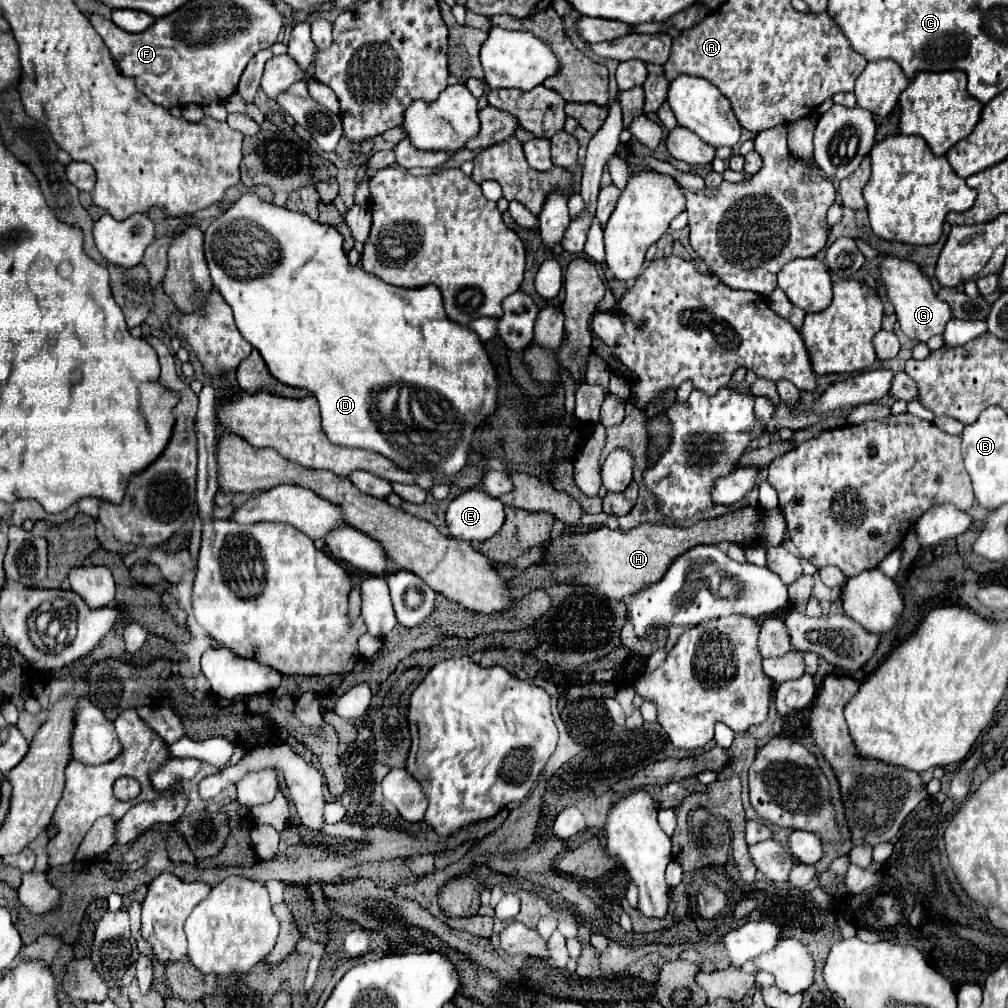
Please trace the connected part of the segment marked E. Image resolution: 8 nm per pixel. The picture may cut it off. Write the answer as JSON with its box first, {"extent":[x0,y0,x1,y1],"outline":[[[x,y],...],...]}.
{"extent":[446,488,504,540],"outline":[[[472,488],[456,496],[446,512],[450,534],[456,540],[488,540],[504,524],[504,504],[480,488]]]}

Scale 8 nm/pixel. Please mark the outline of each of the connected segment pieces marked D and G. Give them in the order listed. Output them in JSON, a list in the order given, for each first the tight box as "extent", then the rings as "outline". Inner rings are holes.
[{"extent":[204,192,498,472],"outline":[[[254,192],[244,194],[230,210],[222,212],[204,230],[204,254],[206,254],[212,282],[216,284],[216,290],[222,294],[222,298],[230,304],[240,334],[262,354],[270,374],[276,380],[288,386],[308,388],[318,398],[322,428],[328,440],[332,440],[332,444],[374,450],[410,472],[418,472],[418,466],[428,472],[460,472],[460,468],[464,468],[477,428],[482,426],[496,410],[496,392],[498,392],[496,370],[490,358],[486,356],[482,342],[470,328],[462,324],[452,324],[452,320],[446,318],[442,296],[436,286],[430,284],[428,288],[418,288],[418,290],[392,288],[392,284],[384,284],[384,280],[376,280],[376,276],[368,276],[360,266],[352,266],[342,250],[342,244],[344,238],[334,226],[326,226],[310,220],[306,214],[274,206],[262,200]]]},{"extent":[880,256,952,342],"outline":[[[896,256],[884,258],[884,260],[886,262],[882,262],[880,278],[882,278],[882,284],[888,290],[888,298],[896,310],[900,330],[908,338],[918,340],[918,342],[926,342],[928,338],[942,334],[946,322],[952,318],[952,310],[946,302],[938,300],[928,276],[924,276],[914,262],[906,262],[906,260],[896,258]]]}]

